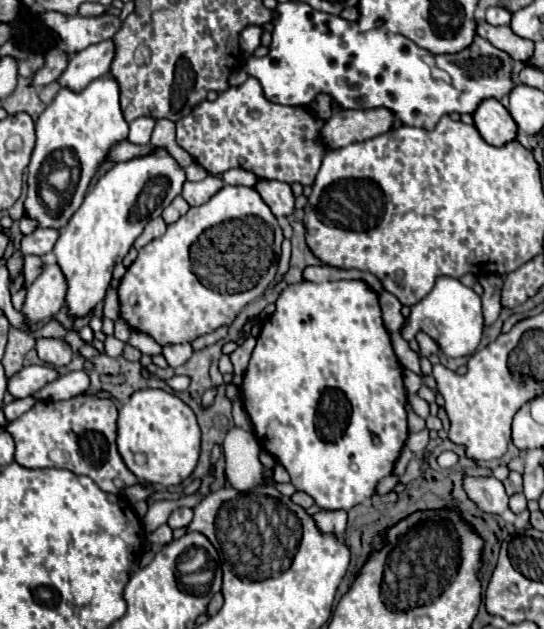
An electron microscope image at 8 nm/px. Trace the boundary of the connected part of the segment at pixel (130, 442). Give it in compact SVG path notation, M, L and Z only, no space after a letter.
M160 388L134 392L118 410L118 452L138 480L178 486L194 472L200 454L200 428L192 408Z

